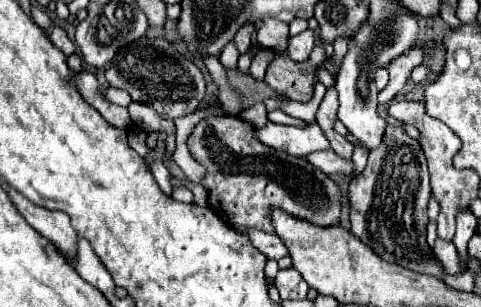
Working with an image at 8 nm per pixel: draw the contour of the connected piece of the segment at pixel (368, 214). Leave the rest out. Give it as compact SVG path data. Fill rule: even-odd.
M387 124L381 146L369 154L363 174L349 184L351 232L385 262L441 278L443 268L425 240L429 194L429 172L421 144L409 138L403 126Z

